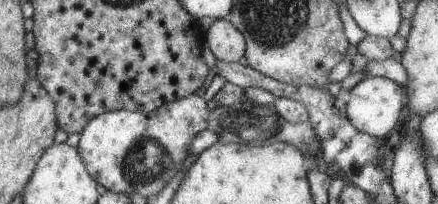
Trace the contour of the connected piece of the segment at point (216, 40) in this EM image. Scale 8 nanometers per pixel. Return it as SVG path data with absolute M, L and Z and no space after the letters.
M224 17L211 23L204 41L214 57L224 62L237 62L246 48L243 34Z

